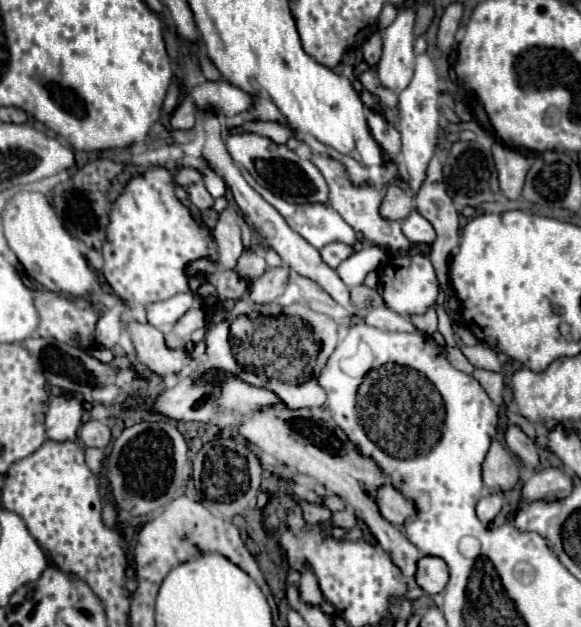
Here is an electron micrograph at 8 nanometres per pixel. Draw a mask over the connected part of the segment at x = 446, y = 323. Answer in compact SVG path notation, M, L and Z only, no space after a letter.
M436 308L436 312L438 312L438 330L440 330L440 334L444 336L444 340L446 340L446 344L448 346L458 346L458 338L456 338L456 334L454 334L454 328L452 328L452 316L446 312L446 308Z

